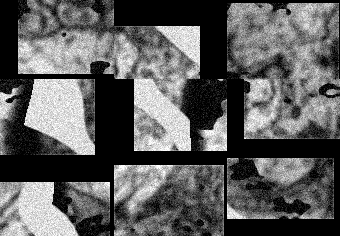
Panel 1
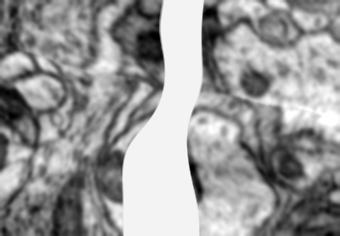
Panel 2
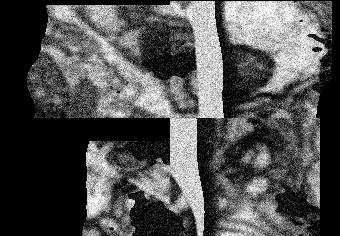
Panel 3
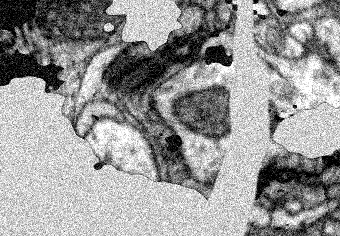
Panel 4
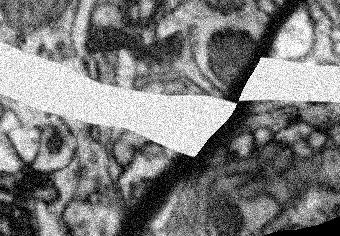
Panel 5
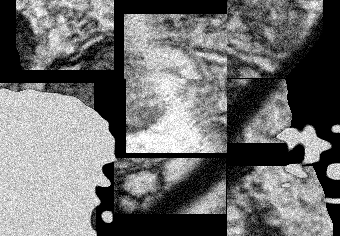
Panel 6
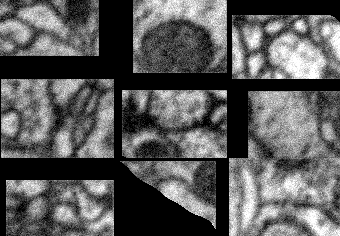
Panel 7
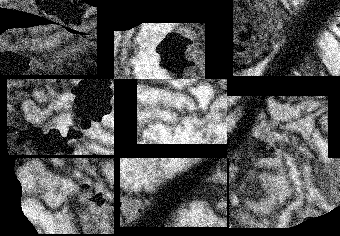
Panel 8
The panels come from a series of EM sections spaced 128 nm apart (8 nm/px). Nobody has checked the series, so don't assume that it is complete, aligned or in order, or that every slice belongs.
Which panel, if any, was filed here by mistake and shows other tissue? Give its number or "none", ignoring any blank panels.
7

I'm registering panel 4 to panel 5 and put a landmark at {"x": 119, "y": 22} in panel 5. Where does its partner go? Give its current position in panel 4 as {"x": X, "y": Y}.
{"x": 145, "y": 54}

